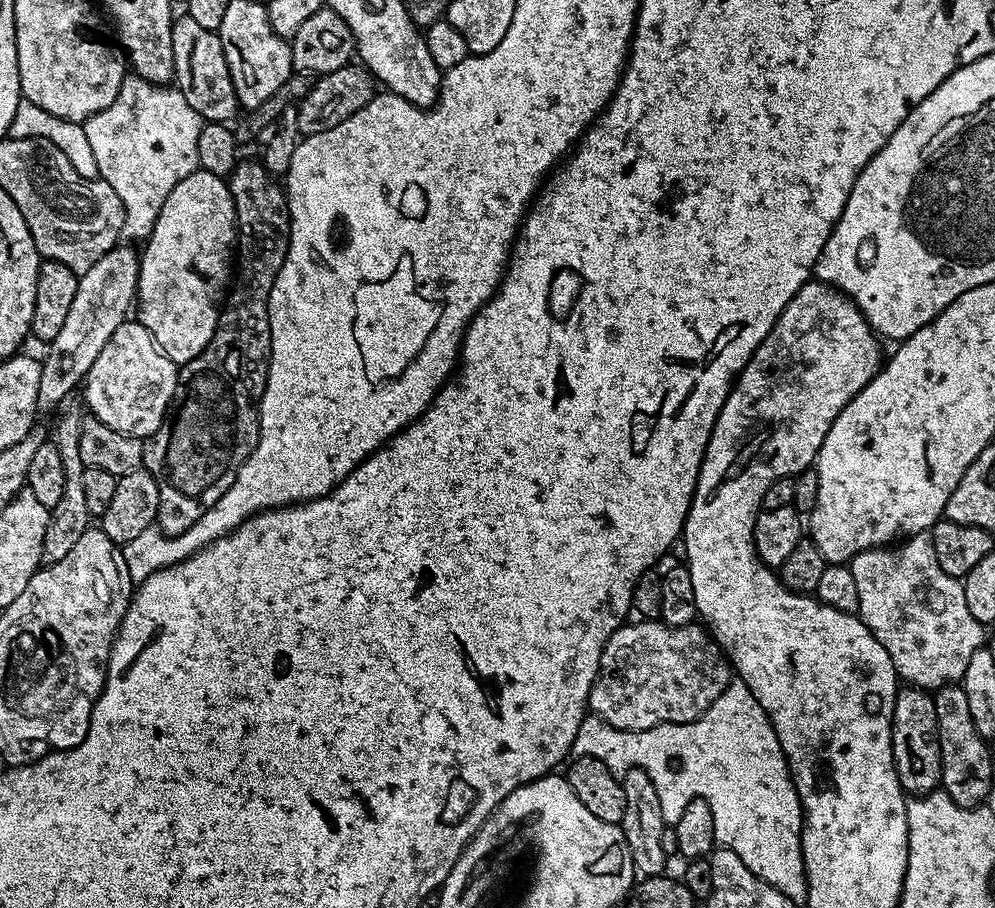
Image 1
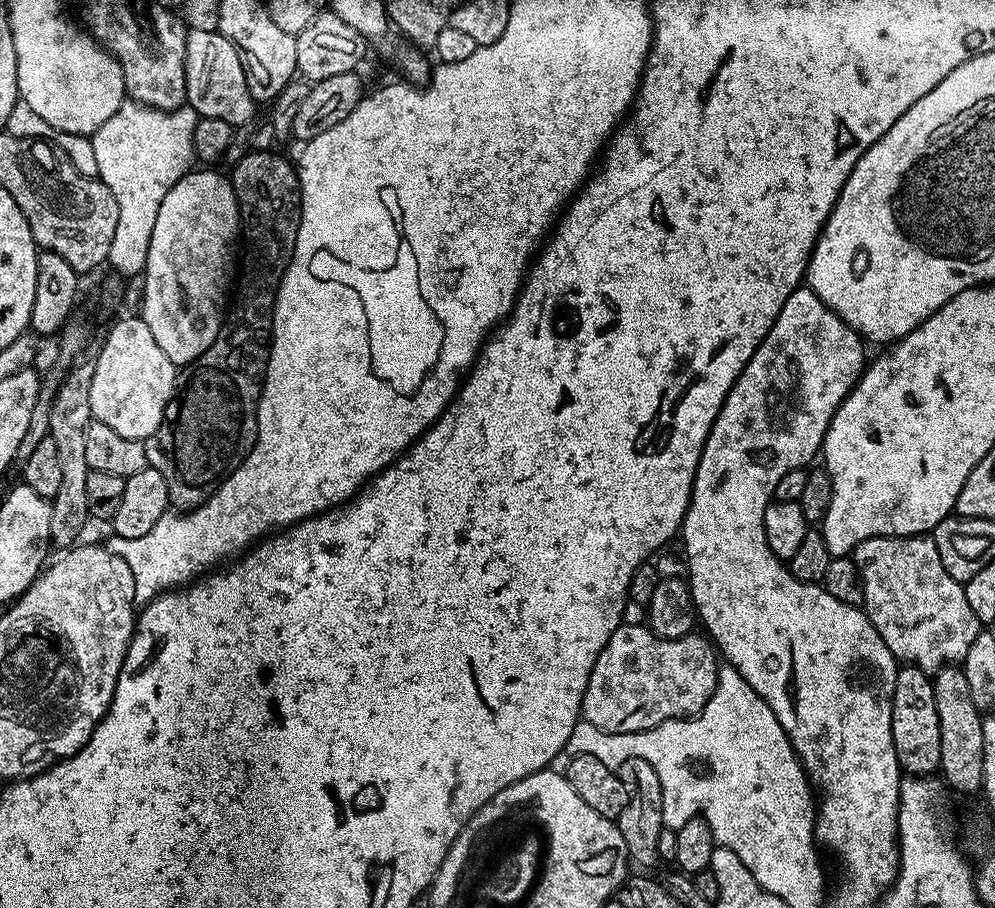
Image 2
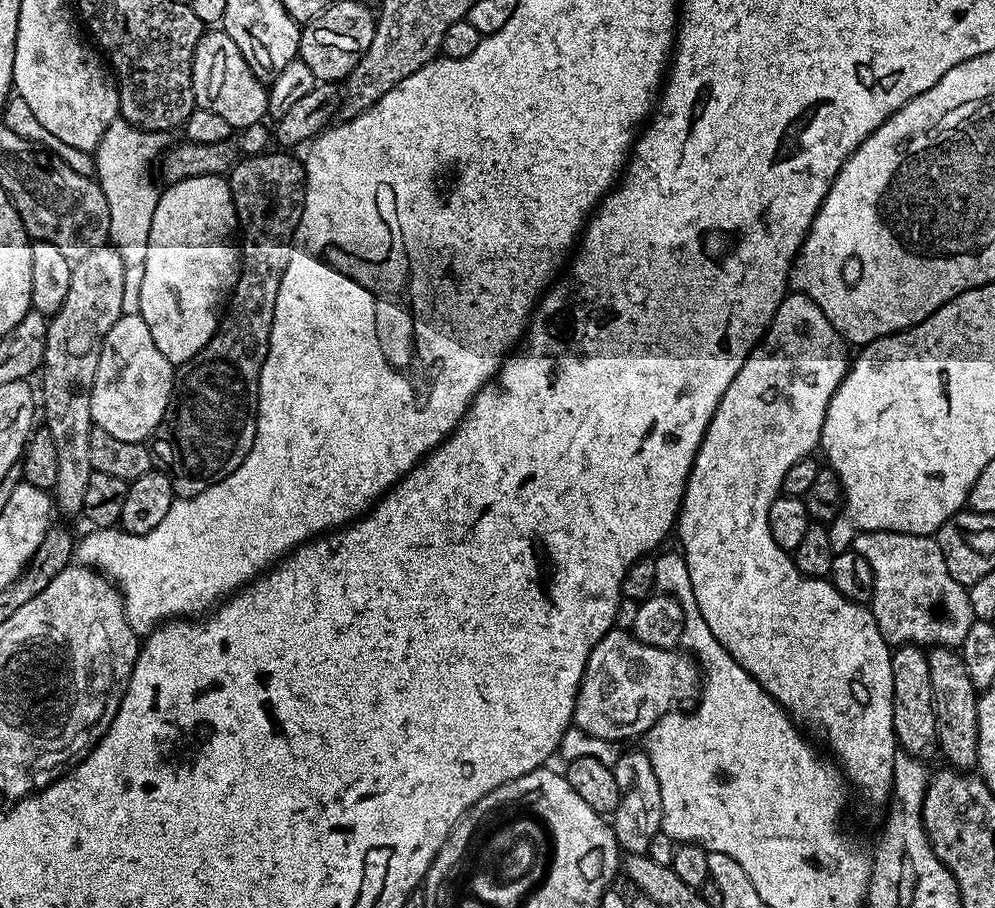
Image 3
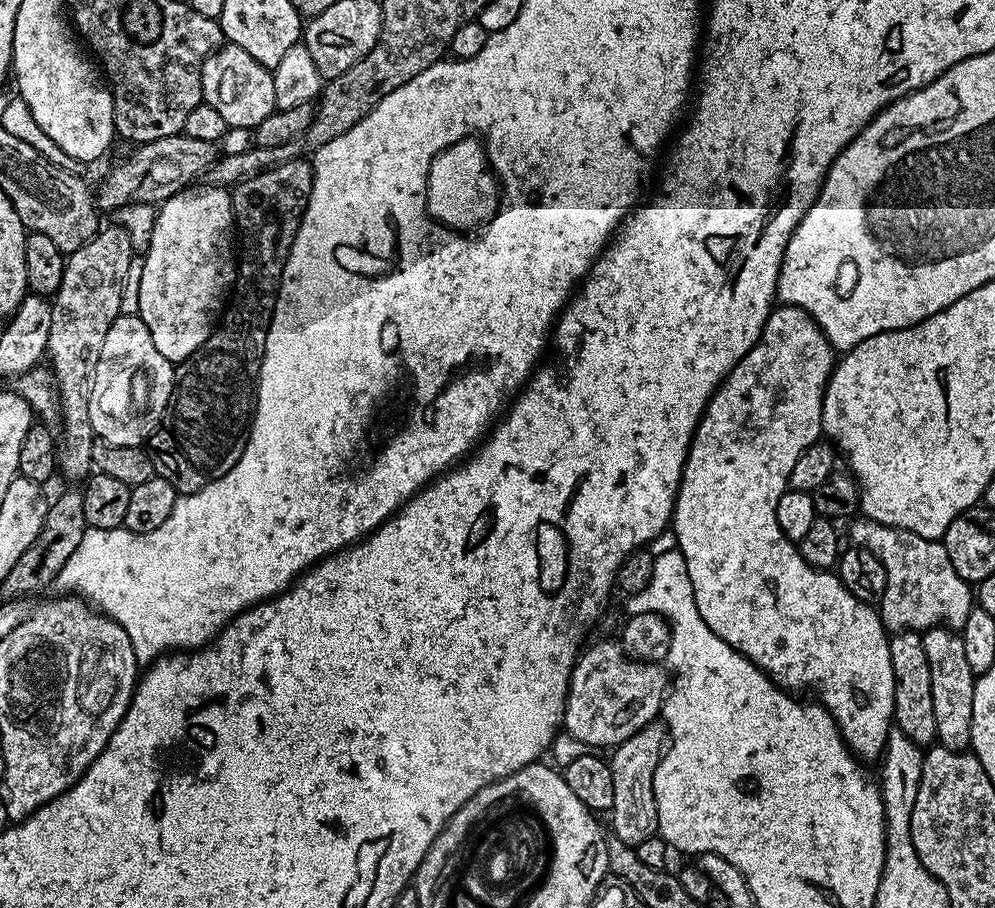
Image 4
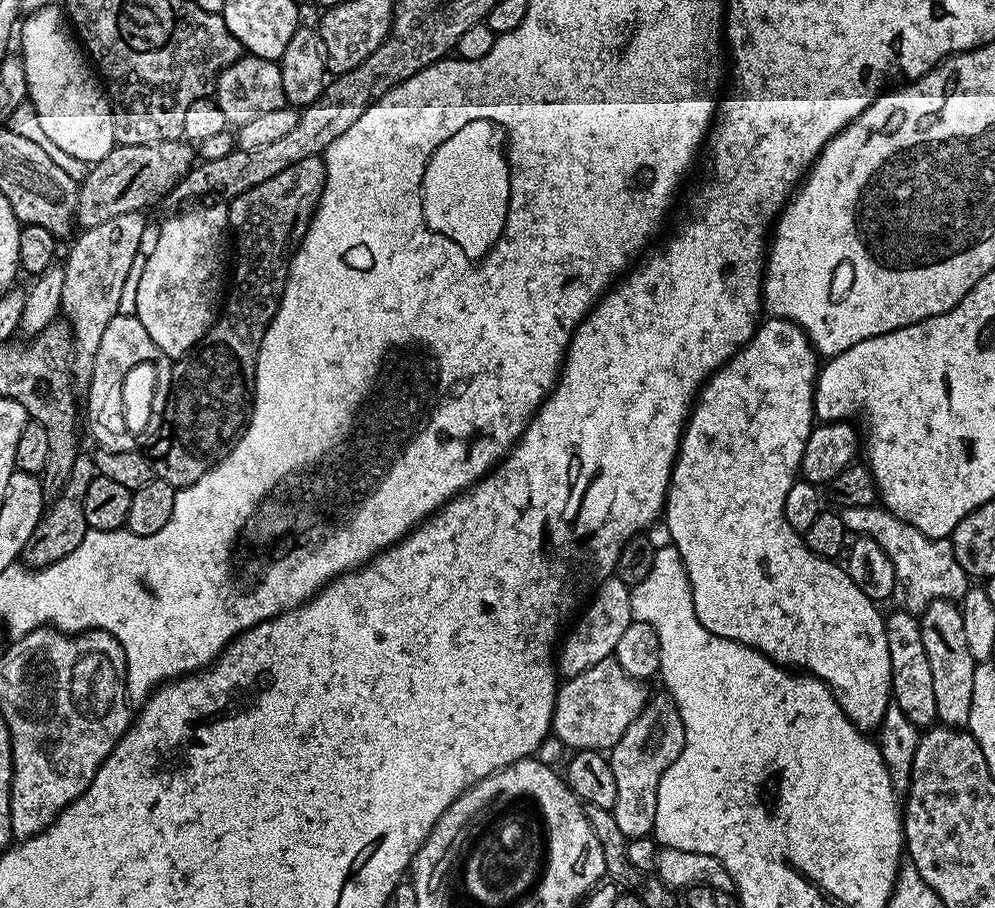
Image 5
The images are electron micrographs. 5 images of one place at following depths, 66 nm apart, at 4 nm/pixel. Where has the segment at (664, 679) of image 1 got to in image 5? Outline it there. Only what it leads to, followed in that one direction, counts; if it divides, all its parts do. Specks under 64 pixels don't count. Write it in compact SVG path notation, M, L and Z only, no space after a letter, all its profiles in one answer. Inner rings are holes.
M615 658L594 662L582 674L567 677L559 685L551 735L571 750L610 750L648 703L650 692L644 687L641 681L625 674Z

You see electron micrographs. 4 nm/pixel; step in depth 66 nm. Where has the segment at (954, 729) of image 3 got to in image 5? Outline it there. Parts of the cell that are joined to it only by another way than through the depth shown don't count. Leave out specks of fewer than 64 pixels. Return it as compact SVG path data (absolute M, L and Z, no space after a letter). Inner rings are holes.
M932 600L924 612L919 613L922 647L930 658L930 671L934 677L934 699L938 705L937 721L946 728L963 729L970 718L970 702L974 702L974 670L977 663L965 639L962 614L951 600Z

